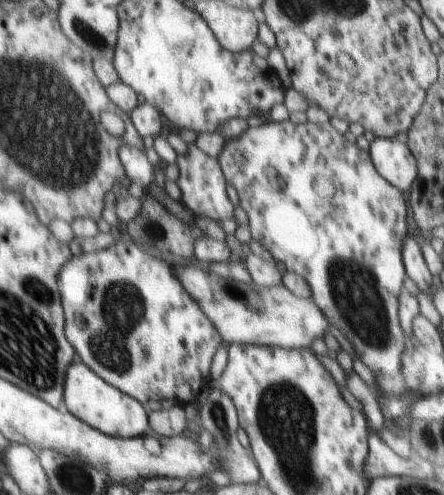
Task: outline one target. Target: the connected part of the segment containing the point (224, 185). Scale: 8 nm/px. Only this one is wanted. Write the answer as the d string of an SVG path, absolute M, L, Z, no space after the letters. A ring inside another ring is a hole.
M187 144L188 152L178 154L178 170L180 176L176 180L178 188L182 191L180 202L189 209L193 215L205 214L217 221L219 224L235 219L234 214L238 214L238 206L234 206L230 196L228 196L228 186L230 182L225 179L225 174L221 170L220 160L212 158L196 146Z

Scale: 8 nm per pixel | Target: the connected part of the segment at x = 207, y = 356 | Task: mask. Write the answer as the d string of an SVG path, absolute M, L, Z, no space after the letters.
M117 239L115 244L107 248L94 252L83 252L74 258L70 258L69 262L64 262L57 280L62 306L64 306L64 316L66 316L66 338L68 338L68 342L74 348L74 352L80 356L80 361L86 366L90 366L90 370L98 370L98 374L102 374L102 378L106 378L106 382L111 386L117 387L121 392L132 396L132 398L136 398L144 406L147 406L150 400L155 402L173 400L176 404L187 406L194 403L202 388L208 387L210 364L212 364L214 352L220 346L220 334L218 334L217 327L210 322L210 318L206 318L205 311L198 306L198 302L194 302L193 296L182 286L178 274L174 274L174 266L168 260L164 260L162 256L150 254L148 250L140 248L134 242L122 242Z

